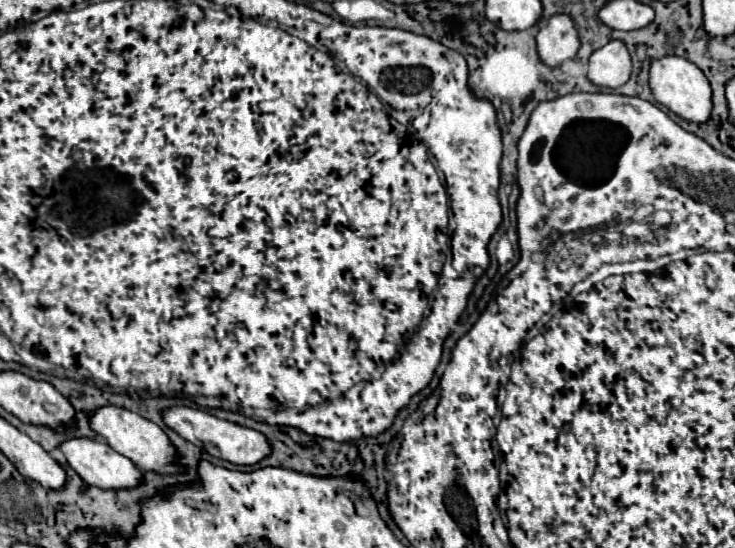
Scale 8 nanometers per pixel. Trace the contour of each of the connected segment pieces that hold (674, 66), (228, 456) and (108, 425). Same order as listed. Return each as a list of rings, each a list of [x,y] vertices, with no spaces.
[[[667,55],[667,57],[655,59],[651,63],[651,71],[649,71],[649,85],[651,85],[655,99],[661,105],[665,105],[667,109],[671,109],[673,113],[677,113],[679,117],[693,121],[693,123],[703,123],[709,119],[711,87],[709,87],[707,77],[703,75],[703,71],[697,65],[693,65],[691,61],[677,57],[677,55]]]
[[[175,405],[175,407],[169,407],[163,411],[163,421],[167,427],[177,431],[183,439],[191,441],[197,447],[203,447],[213,457],[225,459],[225,461],[235,463],[235,465],[255,465],[257,461],[261,461],[265,455],[271,453],[267,439],[259,431],[217,419],[205,411],[199,411],[199,409]]]
[[[105,405],[103,409],[95,409],[95,413],[89,413],[89,425],[91,429],[105,439],[117,453],[131,459],[139,469],[143,471],[157,471],[157,473],[179,473],[183,467],[175,465],[175,447],[169,443],[163,429],[137,413],[117,407],[117,405]]]

